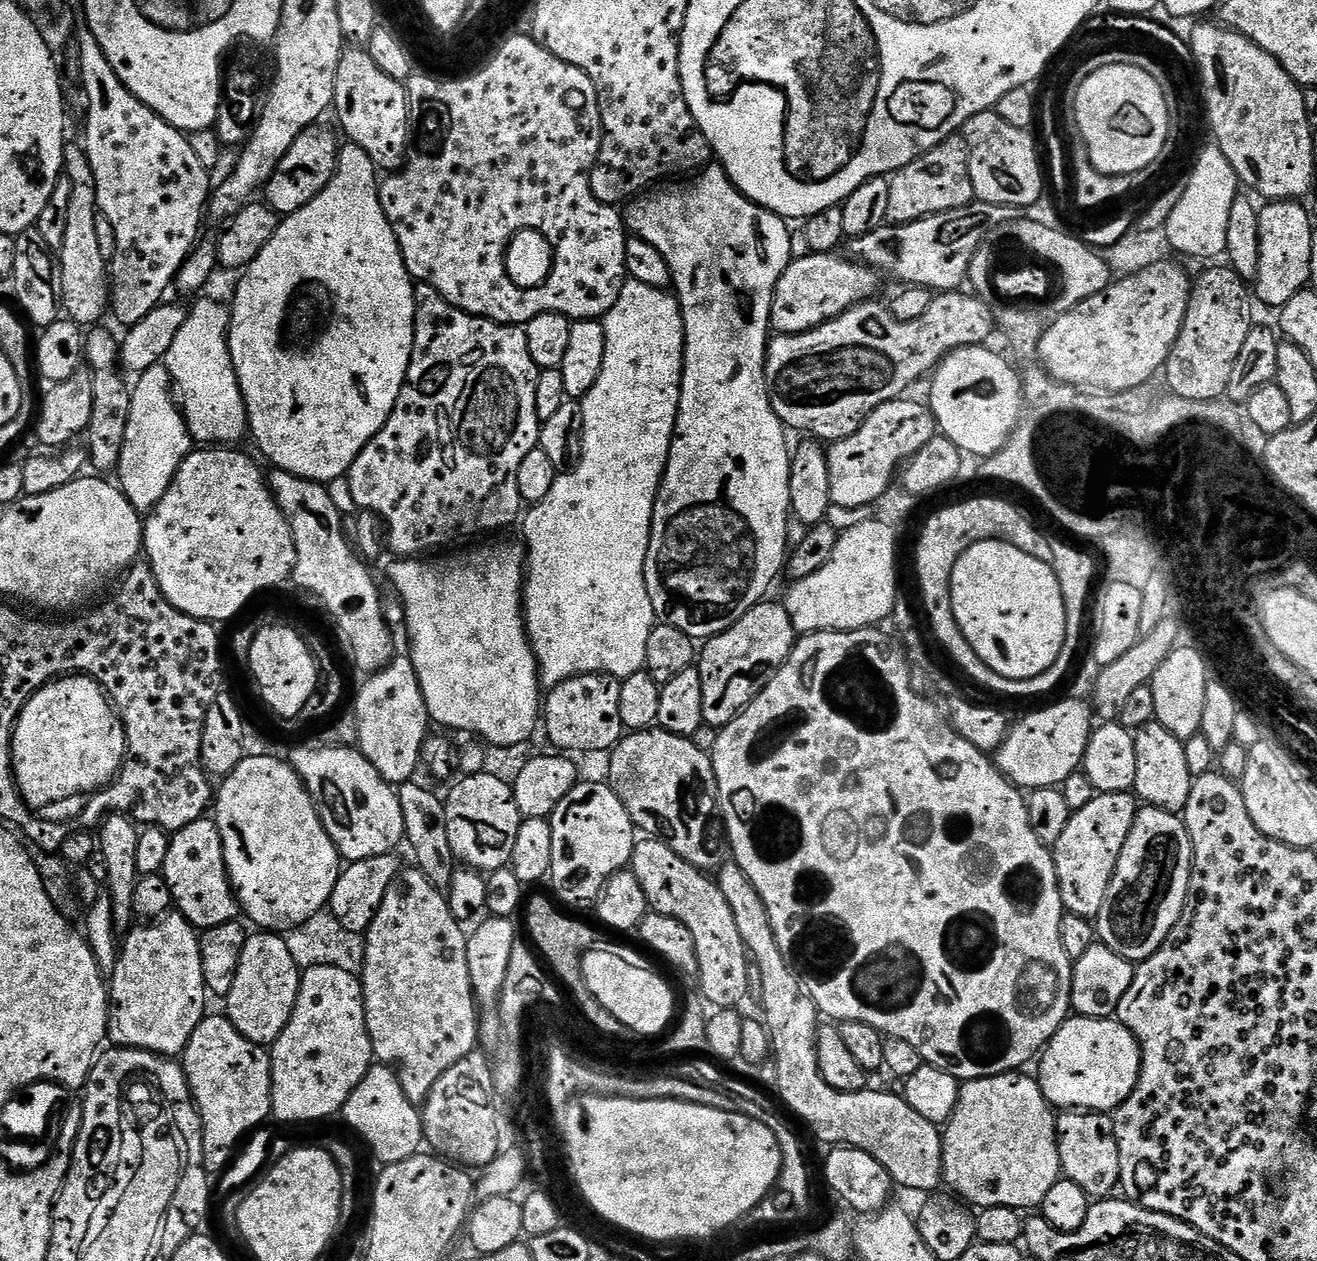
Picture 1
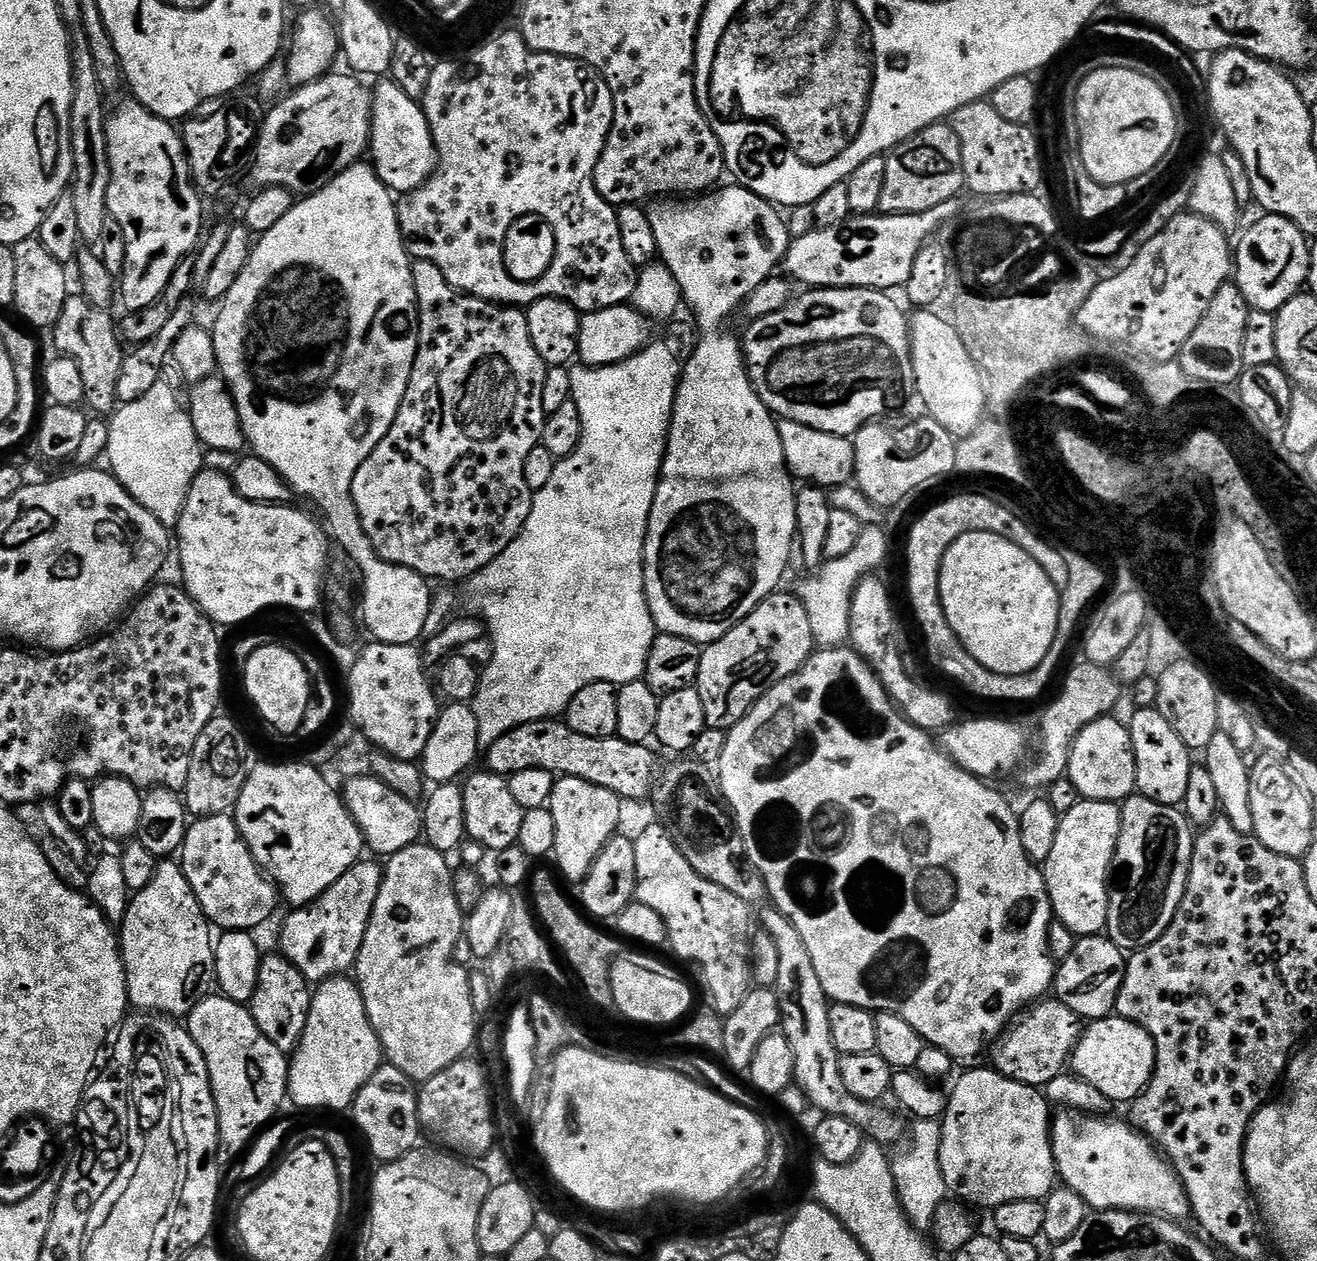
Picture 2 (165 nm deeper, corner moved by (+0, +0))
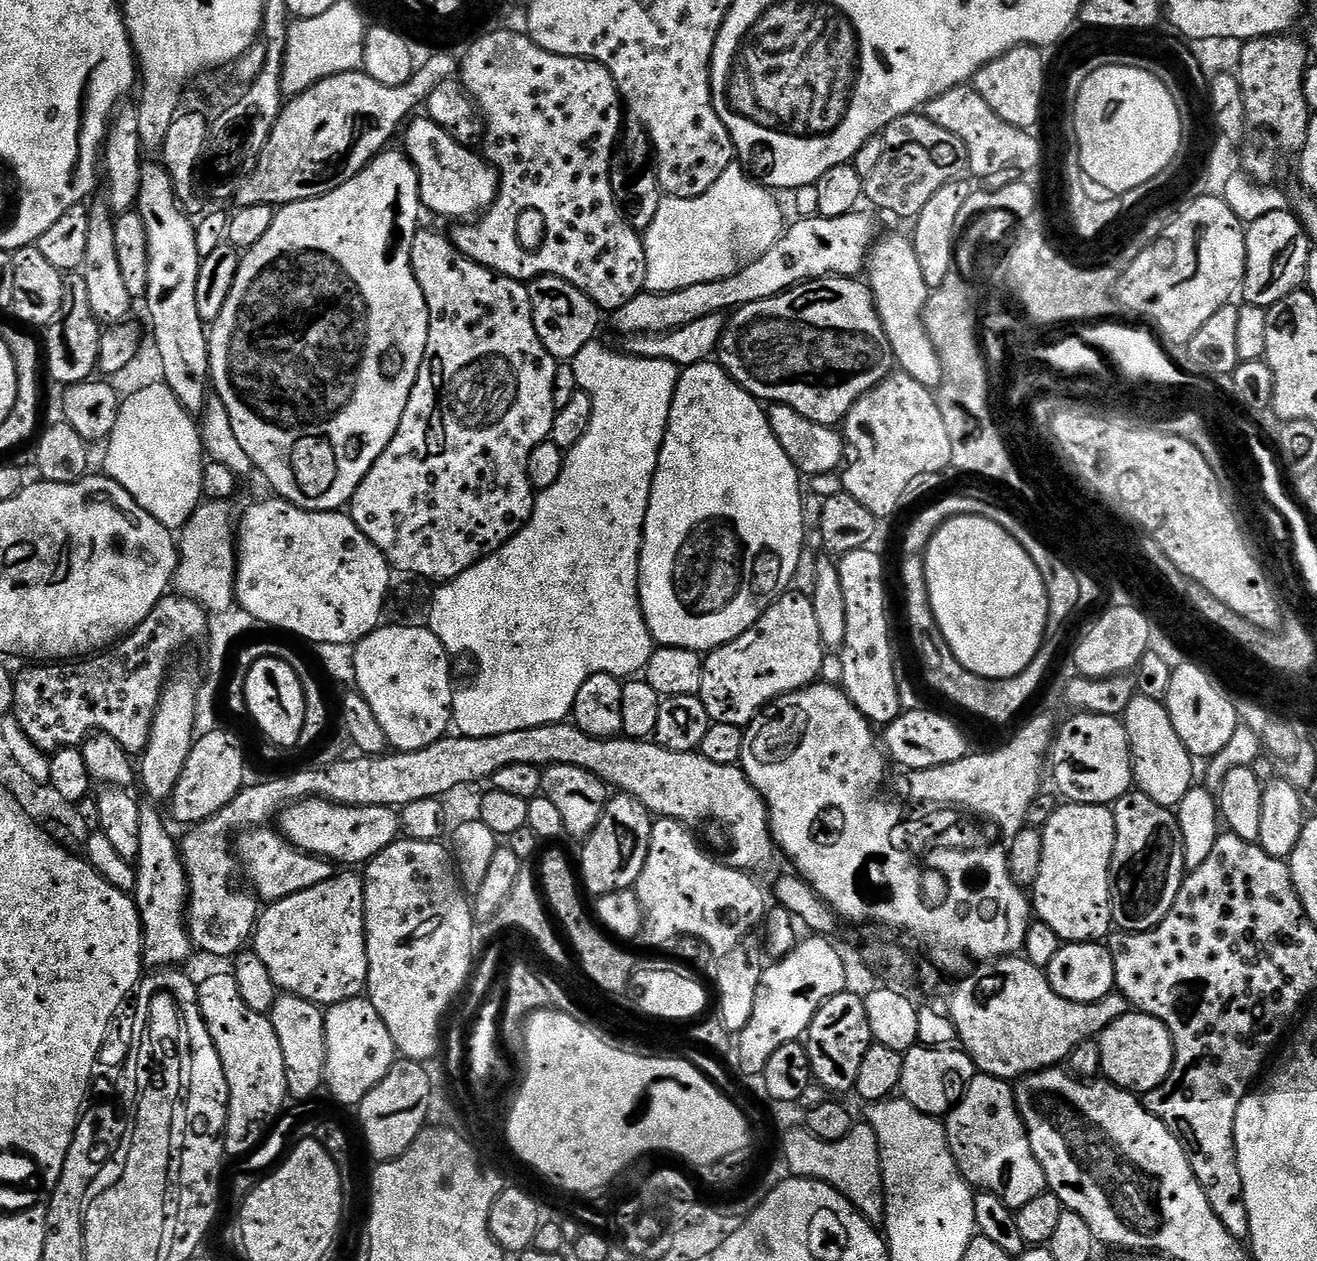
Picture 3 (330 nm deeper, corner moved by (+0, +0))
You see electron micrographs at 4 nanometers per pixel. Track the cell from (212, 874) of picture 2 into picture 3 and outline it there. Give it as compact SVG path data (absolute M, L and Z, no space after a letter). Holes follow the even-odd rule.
M265 826L239 833L234 840L234 855L242 872L248 875L251 891L261 901L275 902L282 898L290 898L290 894L298 894L302 890L310 890L310 886L318 886L318 882L326 882L334 874L334 865L321 856L312 856L293 848L279 831Z

